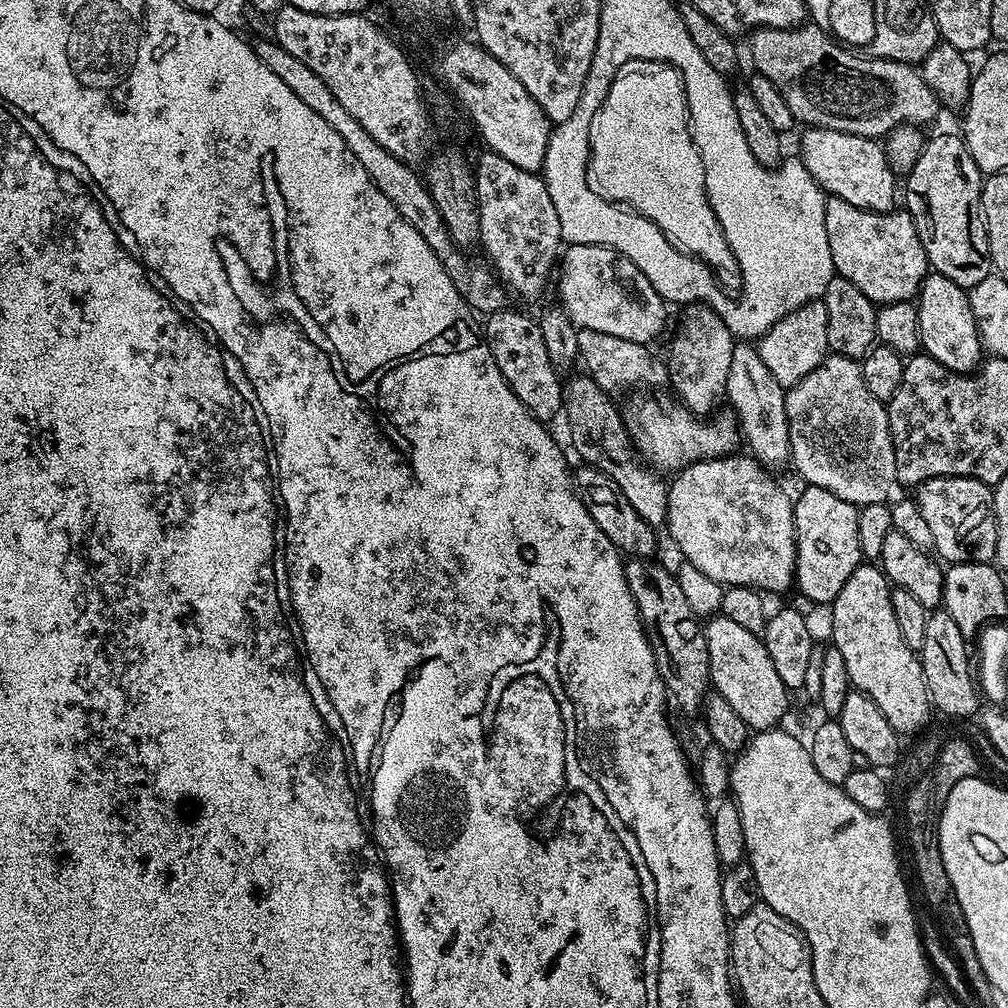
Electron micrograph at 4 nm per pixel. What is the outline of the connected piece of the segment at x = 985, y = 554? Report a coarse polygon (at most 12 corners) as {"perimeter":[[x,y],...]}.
{"perimeter":[[939,476],[915,492],[949,565],[995,561],[993,489]]}

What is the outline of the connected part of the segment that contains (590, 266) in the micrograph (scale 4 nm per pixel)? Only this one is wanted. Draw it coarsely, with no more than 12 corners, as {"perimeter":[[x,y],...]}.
{"perimeter":[[613,248],[563,249],[577,329],[651,345],[669,305]]}

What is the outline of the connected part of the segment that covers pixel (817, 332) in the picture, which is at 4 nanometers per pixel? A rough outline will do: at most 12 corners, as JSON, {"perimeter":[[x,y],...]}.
{"perimeter":[[823,299],[760,337],[762,361],[785,390],[829,355]]}

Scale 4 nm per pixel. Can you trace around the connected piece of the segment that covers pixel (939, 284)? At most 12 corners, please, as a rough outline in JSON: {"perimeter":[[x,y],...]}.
{"perimeter":[[929,271],[914,303],[921,349],[975,372],[982,349],[967,291]]}

